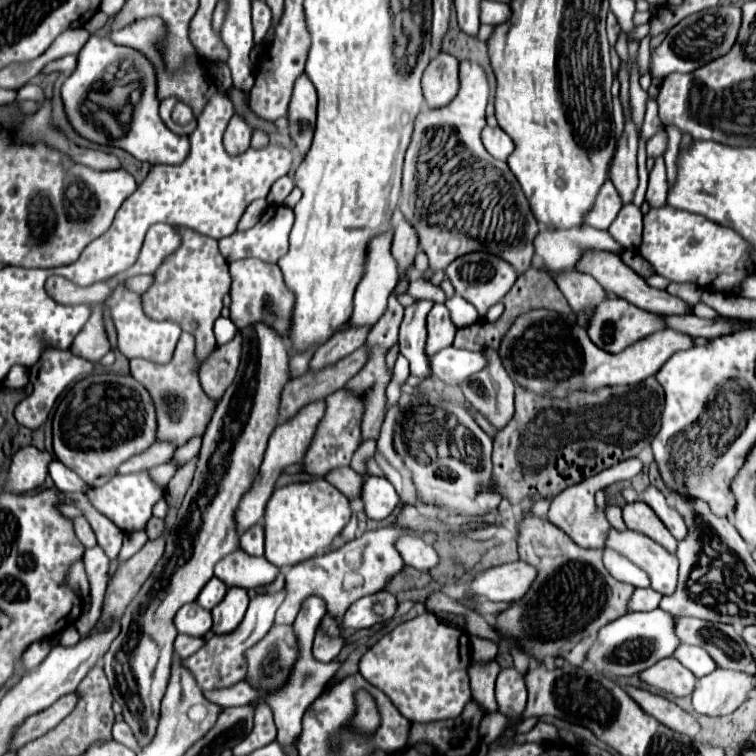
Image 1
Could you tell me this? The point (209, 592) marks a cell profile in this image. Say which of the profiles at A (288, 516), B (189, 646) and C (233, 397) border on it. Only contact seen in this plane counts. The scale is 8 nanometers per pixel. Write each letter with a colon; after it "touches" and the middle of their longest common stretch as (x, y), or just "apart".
A: apart
B: apart
C: touches (203, 587)

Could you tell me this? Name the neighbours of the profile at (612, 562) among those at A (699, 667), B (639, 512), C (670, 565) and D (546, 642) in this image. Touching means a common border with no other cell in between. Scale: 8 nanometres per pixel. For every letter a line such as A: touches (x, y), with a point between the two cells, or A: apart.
A: apart
B: apart
C: touches (631, 562)
D: touches (611, 574)

